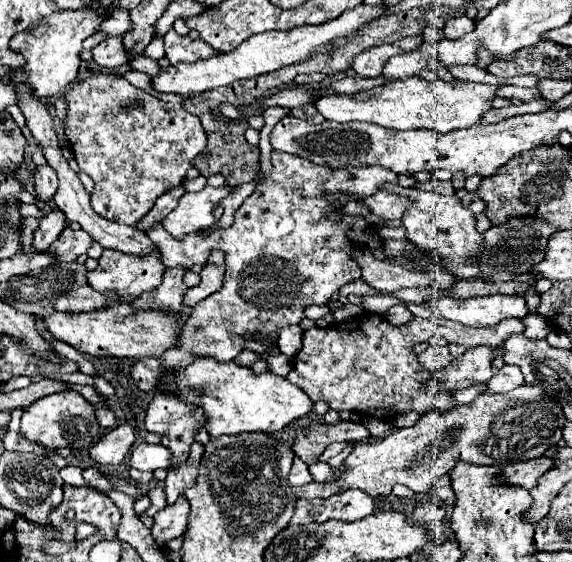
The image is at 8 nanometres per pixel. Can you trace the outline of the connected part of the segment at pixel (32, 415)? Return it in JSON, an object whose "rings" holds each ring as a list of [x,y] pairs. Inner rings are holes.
{"rings":[[[61,391],[55,395],[45,395],[43,399],[37,399],[29,407],[25,407],[19,431],[21,437],[45,449],[57,449],[57,447],[83,449],[83,447],[91,447],[89,443],[95,443],[101,437],[101,427],[93,415],[91,403],[83,399],[77,391]]]}

